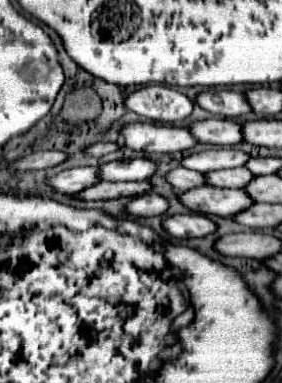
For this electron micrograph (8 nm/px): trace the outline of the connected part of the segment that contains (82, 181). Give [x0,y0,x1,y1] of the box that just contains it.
[46,167,98,193]

